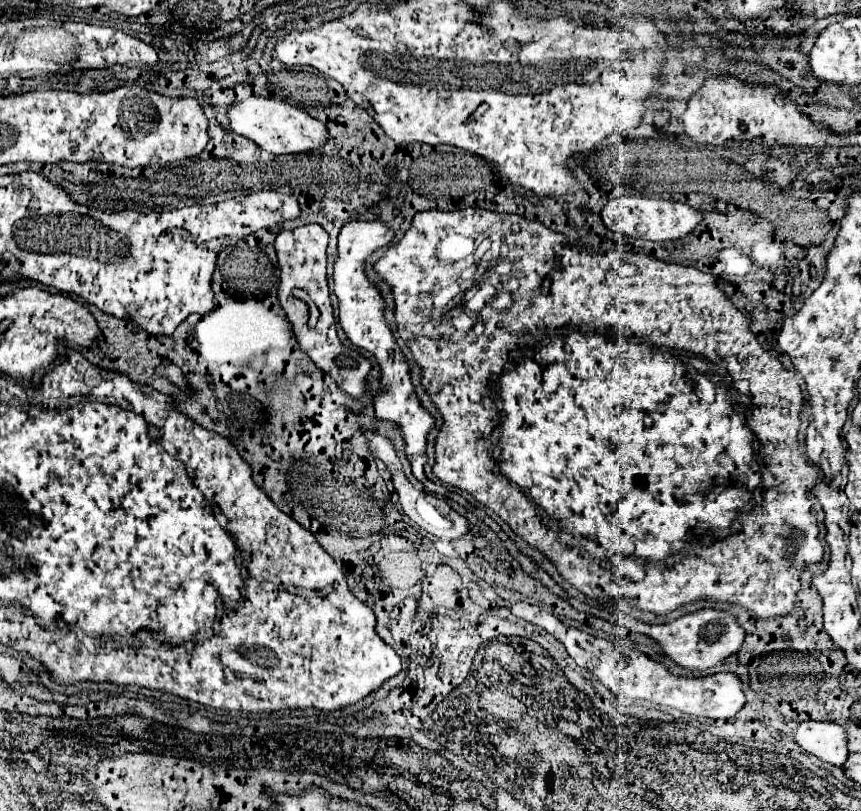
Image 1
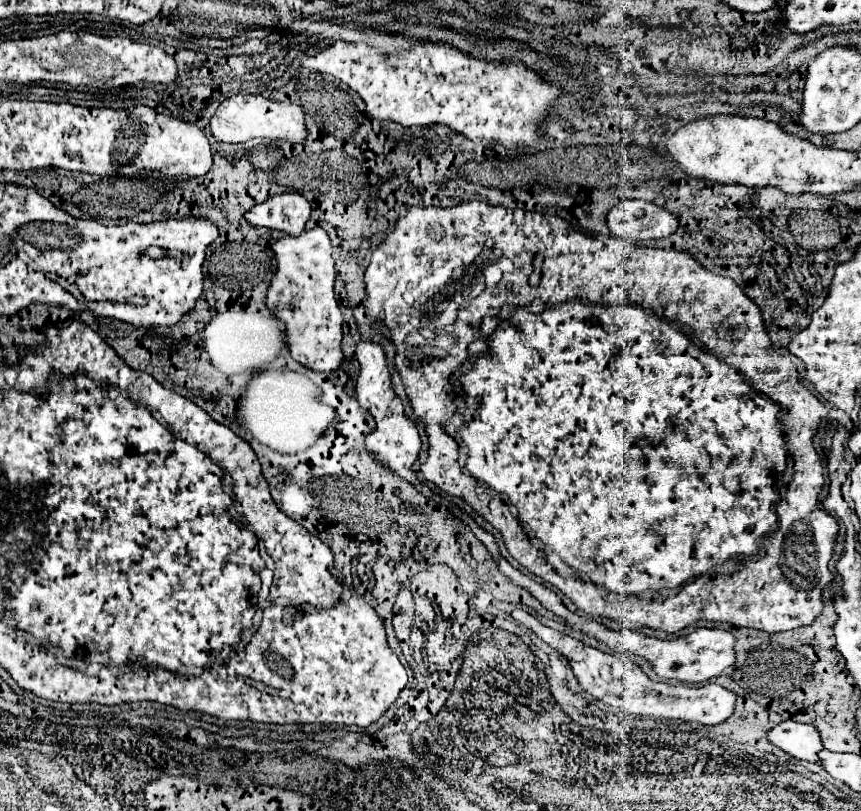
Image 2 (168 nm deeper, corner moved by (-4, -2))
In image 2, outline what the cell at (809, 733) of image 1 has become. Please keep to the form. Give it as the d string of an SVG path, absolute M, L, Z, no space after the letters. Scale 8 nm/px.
M784 721L776 725L768 733L768 739L788 755L810 763L818 763L818 751L824 749L818 729L814 725L796 721Z

